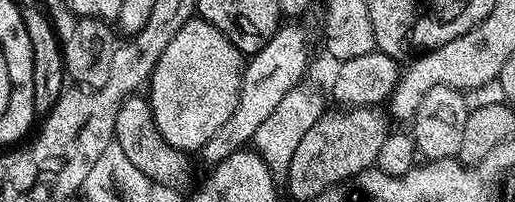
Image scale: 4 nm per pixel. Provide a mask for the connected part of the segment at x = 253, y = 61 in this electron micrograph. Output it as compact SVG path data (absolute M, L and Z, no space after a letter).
M291 24L280 25L269 40L269 44L265 44L265 48L261 48L246 59L237 108L233 116L229 116L229 120L225 120L225 124L221 124L217 132L213 132L213 136L201 151L201 157L208 164L225 160L238 150L244 149L254 139L257 128L265 124L273 108L277 108L281 99L302 83L299 81L307 70L307 48L303 44L300 32L287 25Z

